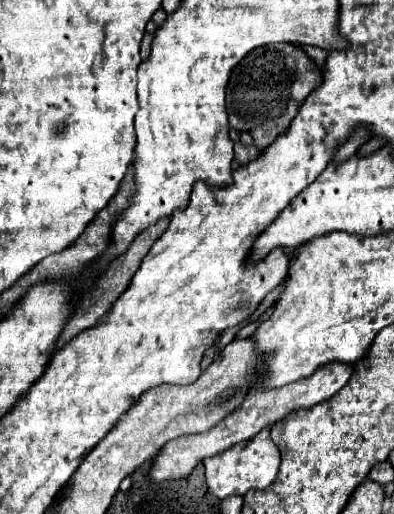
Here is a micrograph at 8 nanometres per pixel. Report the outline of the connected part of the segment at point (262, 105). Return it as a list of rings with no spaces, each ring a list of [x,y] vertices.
[[[280,42],[252,50],[230,74],[226,88],[226,112],[230,126],[238,132],[248,132],[254,140],[276,140],[294,120],[298,108],[316,86],[322,84],[322,72],[294,44]]]

